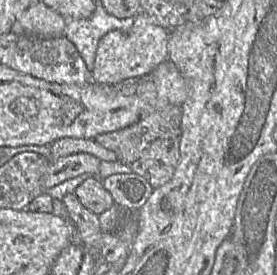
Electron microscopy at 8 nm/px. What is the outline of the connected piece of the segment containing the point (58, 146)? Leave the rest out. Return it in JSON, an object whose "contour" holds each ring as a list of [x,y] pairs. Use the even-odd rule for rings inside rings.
{"contour":[[[65,137],[52,142],[49,146],[49,161],[77,153],[88,153],[102,161],[117,161],[117,156],[113,151],[100,146],[94,139]]]}

